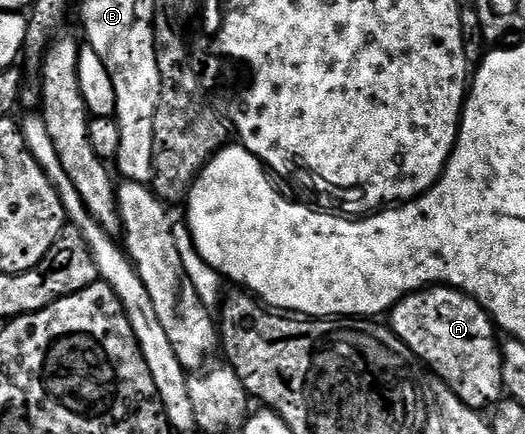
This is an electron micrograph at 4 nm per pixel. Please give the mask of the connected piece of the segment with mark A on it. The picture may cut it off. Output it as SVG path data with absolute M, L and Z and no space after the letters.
M449 285L420 289L416 293L409 293L390 310L388 325L413 351L419 362L435 378L443 380L468 407L482 411L485 410L485 405L493 406L503 396L500 337L490 314L486 312L486 306L475 297L469 297L467 293L462 293L458 289L451 289Z

